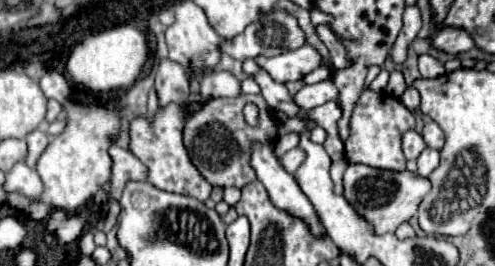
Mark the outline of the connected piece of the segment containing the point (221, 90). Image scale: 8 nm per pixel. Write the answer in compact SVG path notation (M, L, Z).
M211 72L201 80L201 96L205 100L219 97L235 97L241 94L239 80L229 72Z

